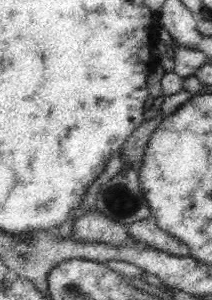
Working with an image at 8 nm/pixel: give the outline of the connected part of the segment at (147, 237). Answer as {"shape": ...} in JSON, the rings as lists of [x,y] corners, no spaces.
{"shape":[[[152,217],[131,223],[127,227],[127,232],[134,244],[142,244],[142,246],[148,246],[148,248],[154,248],[158,252],[172,256],[188,256],[188,246],[162,232]]]}

